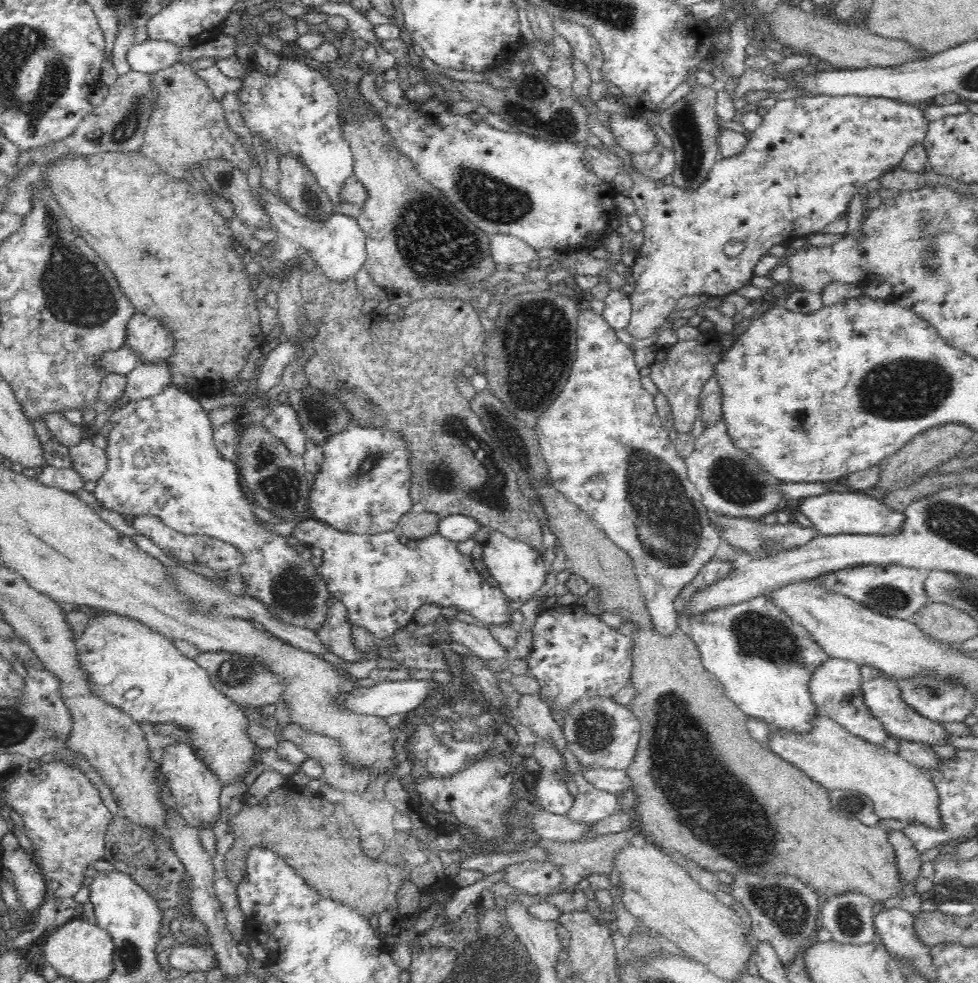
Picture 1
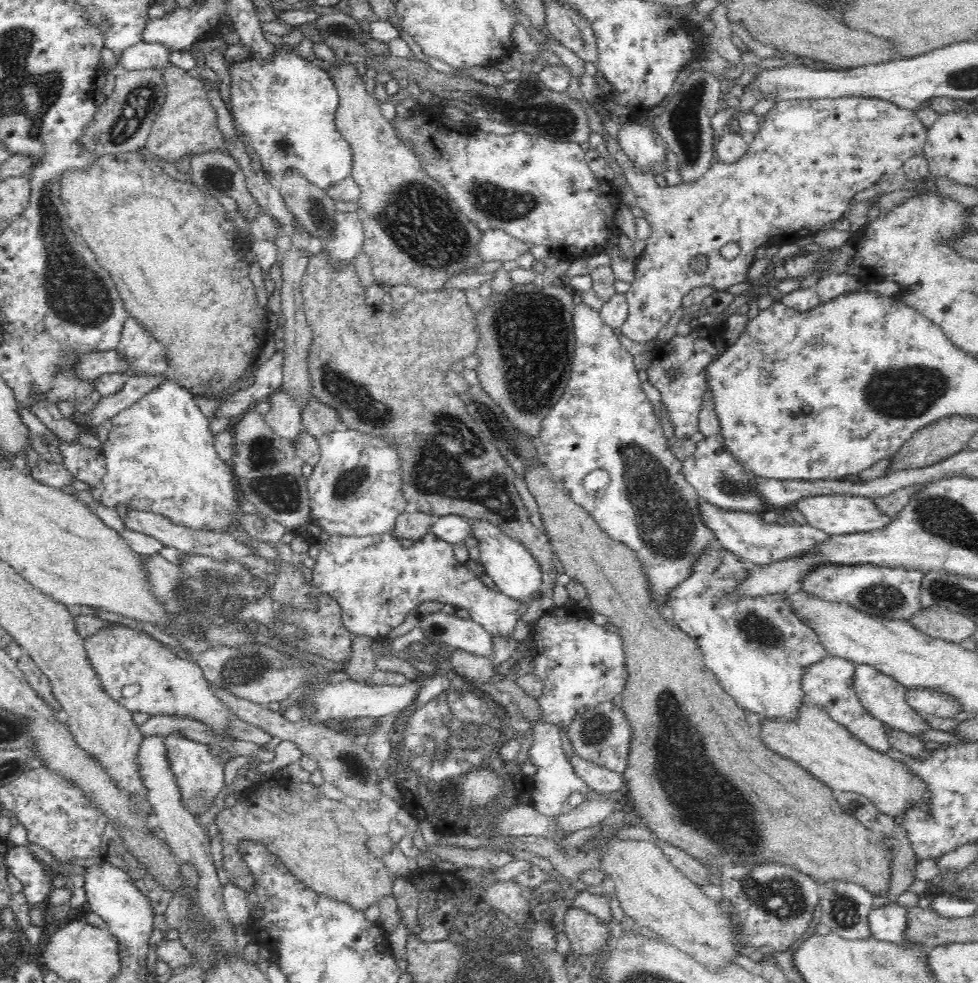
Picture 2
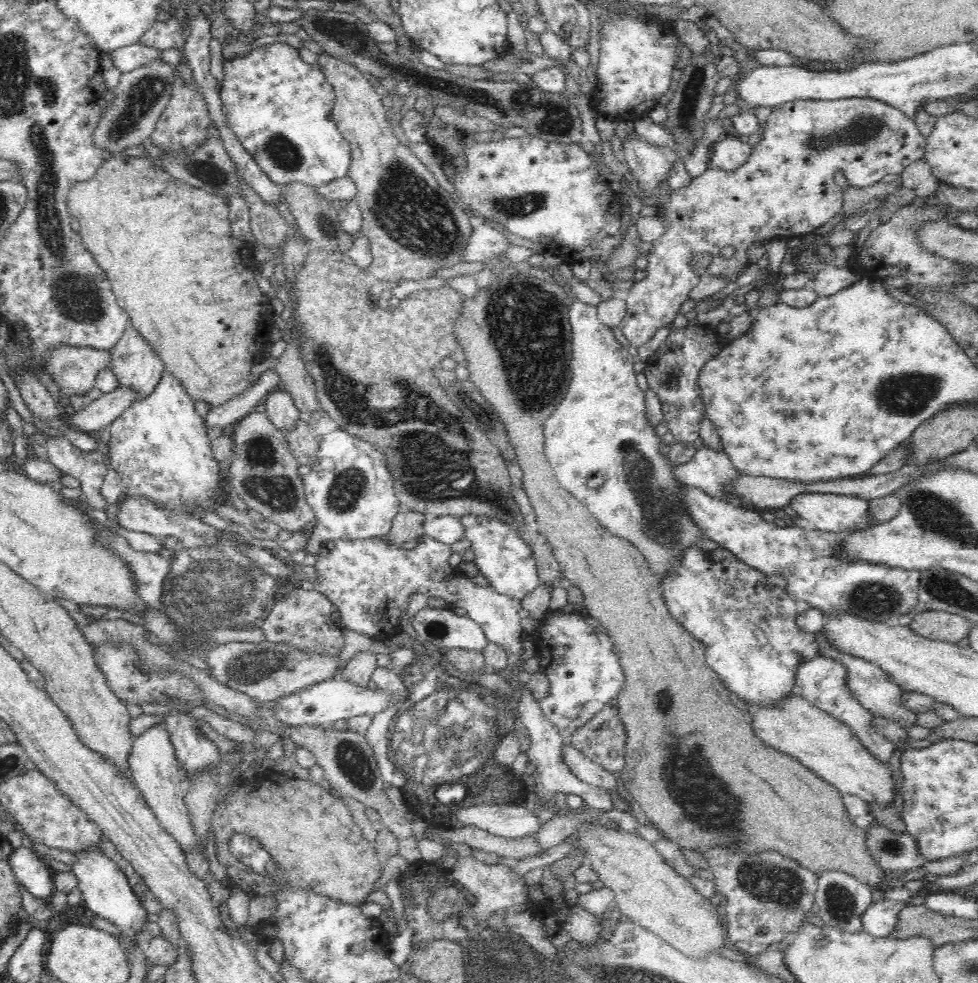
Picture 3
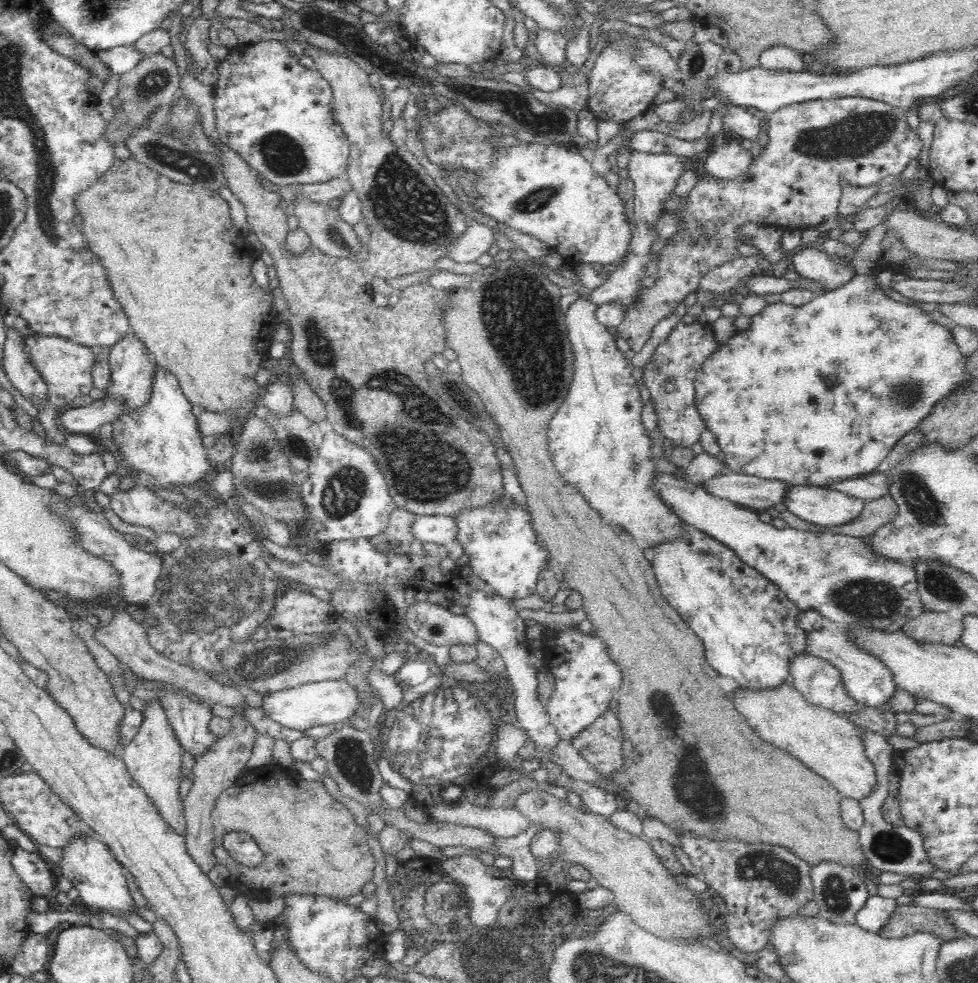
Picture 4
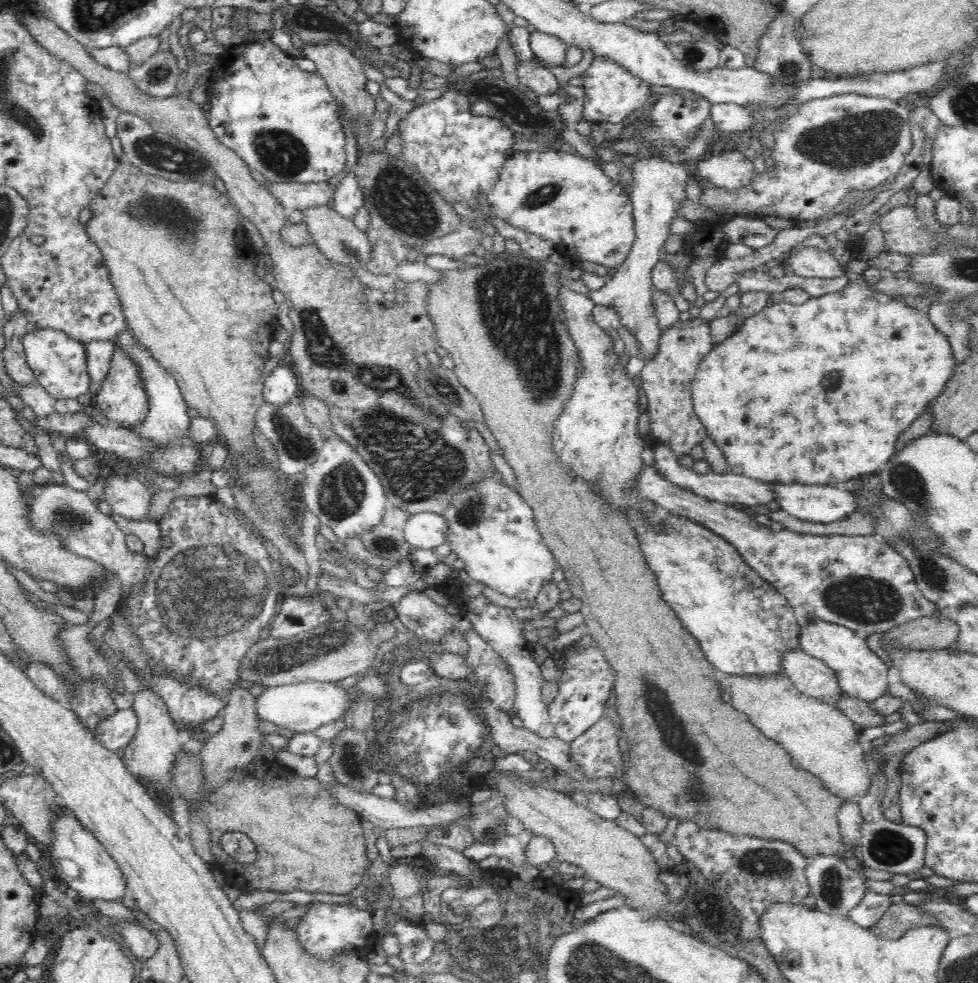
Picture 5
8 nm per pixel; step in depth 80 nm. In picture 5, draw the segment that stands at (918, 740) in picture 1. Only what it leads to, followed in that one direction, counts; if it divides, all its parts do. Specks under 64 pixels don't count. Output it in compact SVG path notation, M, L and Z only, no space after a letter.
M818 618L812 624L804 621L800 630L800 648L810 656L824 661L838 673L838 682L845 694L867 703L888 694L888 666L868 648L865 635Z

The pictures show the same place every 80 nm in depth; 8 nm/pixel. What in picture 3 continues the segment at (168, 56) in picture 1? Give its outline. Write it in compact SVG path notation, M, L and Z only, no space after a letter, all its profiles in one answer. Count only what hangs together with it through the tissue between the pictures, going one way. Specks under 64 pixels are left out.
M140 42L109 52L114 66L120 72L130 72L135 68L150 64L152 60L162 60L162 49L144 45Z

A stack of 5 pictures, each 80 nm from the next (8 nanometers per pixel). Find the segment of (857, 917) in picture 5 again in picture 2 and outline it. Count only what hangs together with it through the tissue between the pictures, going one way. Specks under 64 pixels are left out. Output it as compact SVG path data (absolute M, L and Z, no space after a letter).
M898 904L884 905L873 910L869 922L872 937L875 939L902 947L914 943L906 935L909 923L909 909L907 908Z

